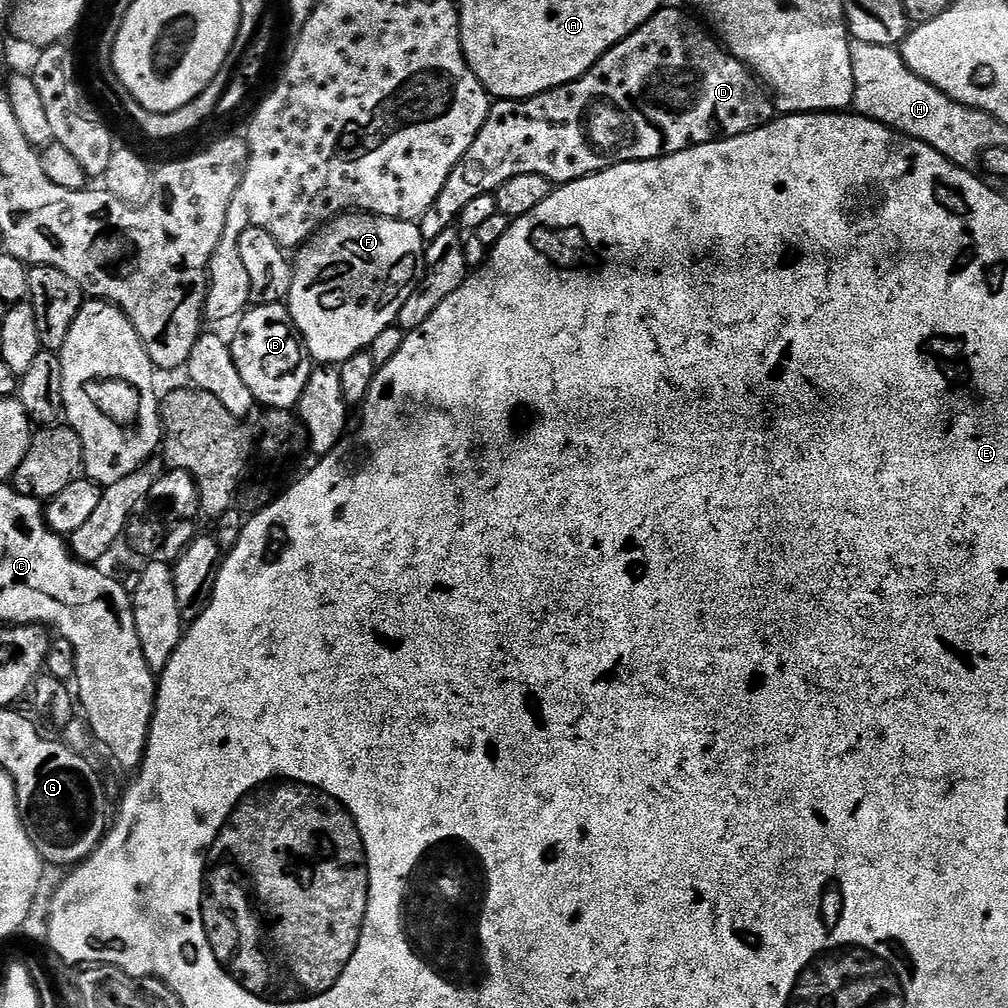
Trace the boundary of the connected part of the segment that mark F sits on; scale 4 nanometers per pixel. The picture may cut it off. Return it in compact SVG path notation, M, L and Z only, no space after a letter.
M345 214L328 221L315 236L311 237L295 253L292 285L290 286L290 294L286 303L296 323L296 329L300 331L300 336L304 339L304 345L308 347L308 355L312 357L317 365L339 366L343 364L346 358L371 349L374 338L378 338L378 334L382 334L382 330L393 327L399 321L402 306L406 306L406 298L410 298L410 294L414 294L416 285L421 279L422 269L424 268L425 247L426 242L420 233L419 223L411 220L391 220L385 216L374 216L371 214Z

